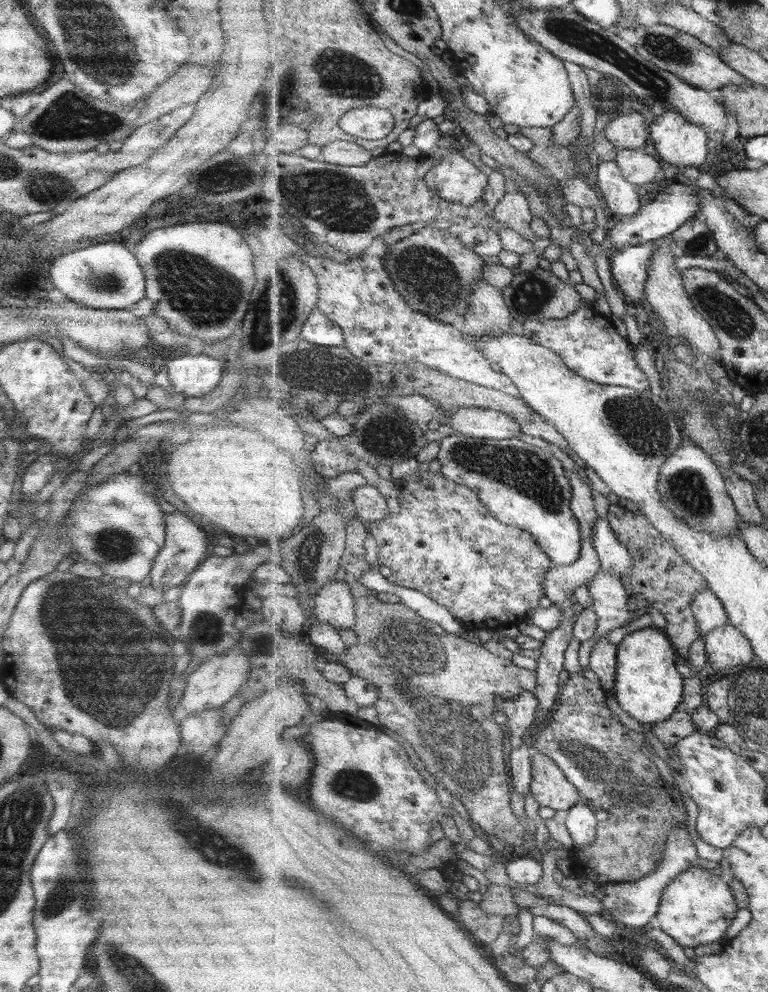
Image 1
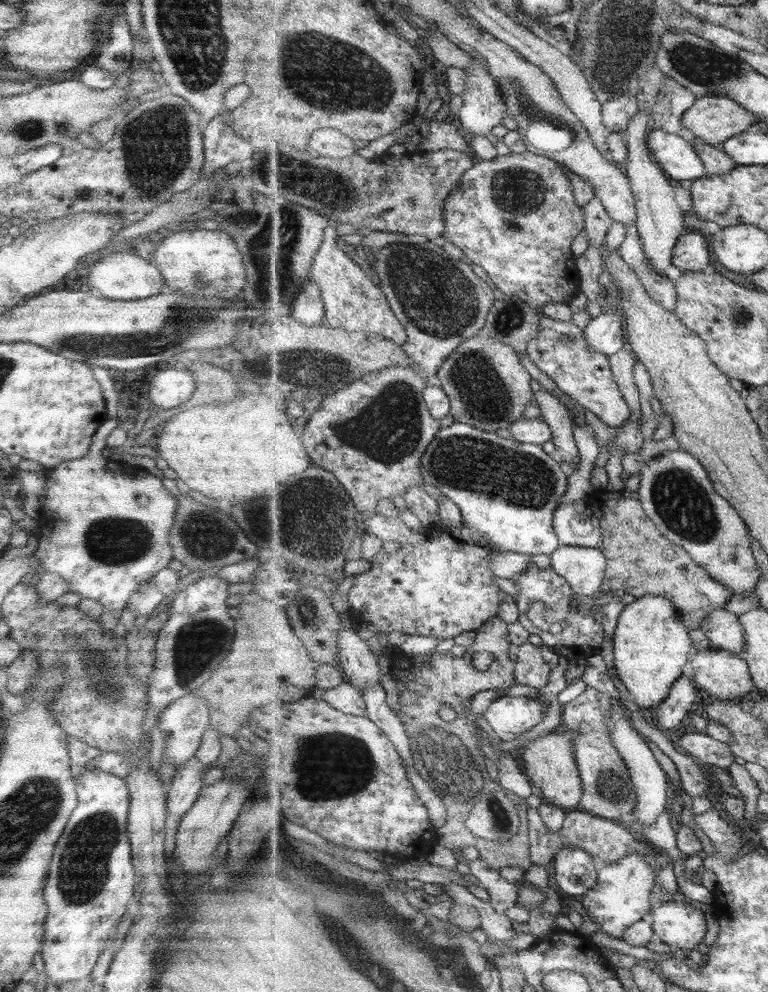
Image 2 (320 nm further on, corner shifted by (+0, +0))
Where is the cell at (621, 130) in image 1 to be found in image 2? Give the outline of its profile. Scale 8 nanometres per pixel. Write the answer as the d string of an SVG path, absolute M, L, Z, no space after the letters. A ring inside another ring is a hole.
M618 94L602 105L602 119L612 132L625 134L629 123L640 110L640 102L636 96Z

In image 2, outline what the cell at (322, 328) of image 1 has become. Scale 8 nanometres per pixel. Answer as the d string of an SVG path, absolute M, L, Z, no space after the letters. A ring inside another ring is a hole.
M309 279L299 291L292 308L292 318L302 326L318 327L325 324L326 308L317 281Z

